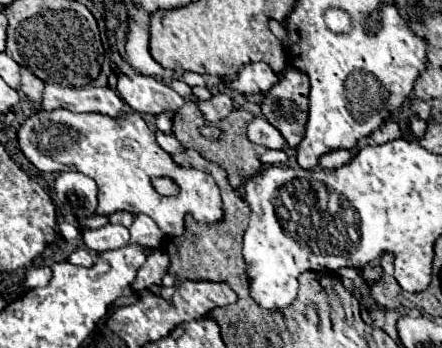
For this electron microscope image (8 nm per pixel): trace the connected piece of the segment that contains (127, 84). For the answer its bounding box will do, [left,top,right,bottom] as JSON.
[117,73,185,115]

